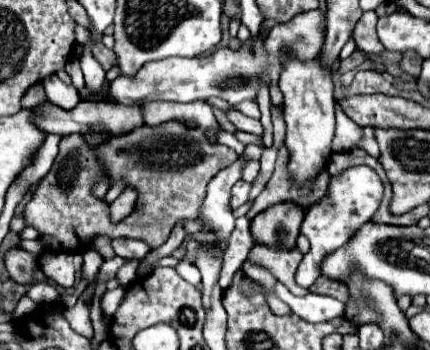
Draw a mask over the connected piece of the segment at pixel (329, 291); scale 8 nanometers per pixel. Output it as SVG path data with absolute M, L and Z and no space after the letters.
M318 277L316 283L310 287L312 293L318 293L318 295L330 295L338 301L348 301L348 289L344 283L336 281L336 279L324 279L324 277Z

